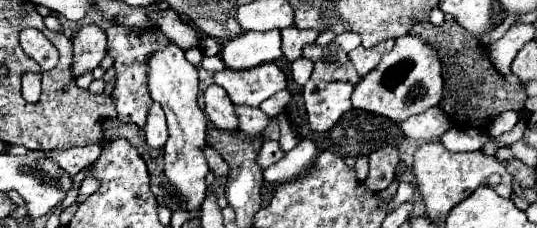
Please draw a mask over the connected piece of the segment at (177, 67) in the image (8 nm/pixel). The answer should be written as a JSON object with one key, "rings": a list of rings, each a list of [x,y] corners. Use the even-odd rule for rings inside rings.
{"rings":[[[170,43],[166,45],[166,49],[158,49],[156,53],[152,53],[152,57],[148,57],[148,91],[150,97],[154,101],[158,101],[166,113],[166,121],[168,121],[168,141],[164,147],[164,175],[170,181],[170,185],[174,185],[176,193],[180,195],[180,199],[184,201],[182,209],[186,211],[196,211],[200,209],[204,197],[206,197],[206,173],[208,173],[208,165],[202,153],[202,145],[206,145],[206,125],[208,119],[204,115],[204,111],[198,107],[198,73],[196,67],[192,63],[186,61],[184,51]]]}

